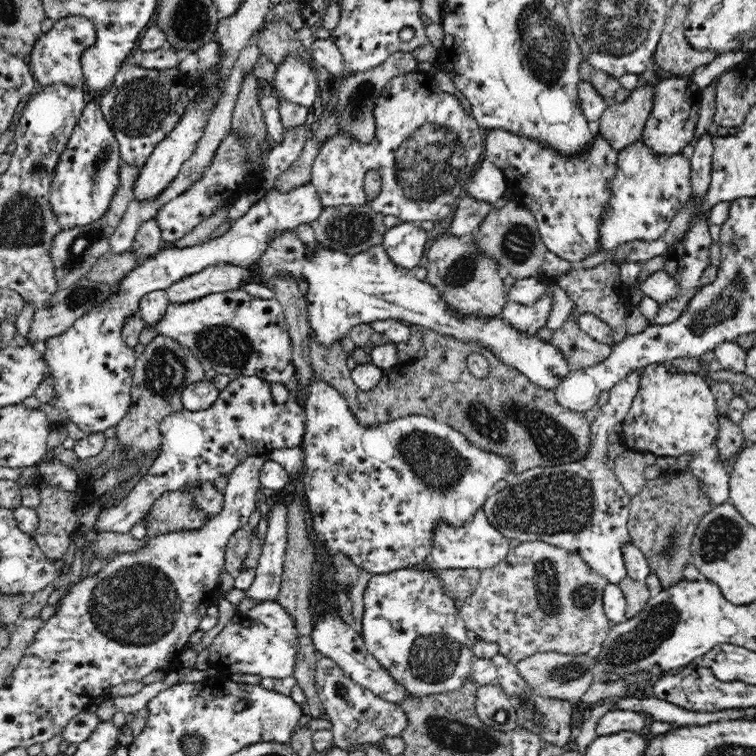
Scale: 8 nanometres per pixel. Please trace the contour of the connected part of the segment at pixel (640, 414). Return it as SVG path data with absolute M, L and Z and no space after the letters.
M651 364L643 370L644 372L640 374L640 388L638 388L629 413L618 428L624 440L624 446L630 451L650 452L661 457L679 457L682 454L688 454L690 456L689 467L706 489L711 502L717 506L726 503L726 500L729 499L729 474L724 470L726 462L720 457L720 449L718 449L719 416L712 392L713 385L707 382L702 372L671 374L663 364Z

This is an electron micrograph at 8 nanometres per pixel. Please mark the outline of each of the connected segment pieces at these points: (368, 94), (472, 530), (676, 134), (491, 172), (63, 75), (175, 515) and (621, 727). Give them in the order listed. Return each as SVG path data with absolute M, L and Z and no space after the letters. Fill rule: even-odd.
M396 51L386 57L386 60L374 66L374 68L364 72L348 73L337 83L336 91L338 93L338 103L335 110L340 115L340 130L348 132L358 140L369 143L375 135L375 124L373 121L373 106L375 99L382 92L384 85L398 75L403 75L414 71L417 68L416 57L409 52Z
M480 510L474 519L460 528L447 526L445 522L438 522L434 528L434 546L430 556L424 560L422 566L434 571L445 568L475 568L486 570L496 566L506 558L510 548L509 539L500 534L487 520L484 511Z
M666 75L656 86L654 92L654 106L650 112L641 138L654 151L673 155L693 142L696 122L701 104L702 89L688 76Z
M487 159L480 162L480 168L466 186L468 195L490 203L496 202L506 190L504 174Z
M72 15L55 22L51 30L42 34L36 40L30 56L26 59L32 76L36 80L38 88L61 84L70 88L77 88L82 92L88 91L86 77L82 71L82 54L98 42L99 34L96 26L88 18L80 15Z
M166 492L153 505L146 516L146 528L149 534L164 534L170 531L197 529L210 516L198 513L192 507L192 496L189 492Z
M633 710L608 711L597 722L596 732L599 735L616 734L620 732L641 733L648 726L649 717L646 713Z

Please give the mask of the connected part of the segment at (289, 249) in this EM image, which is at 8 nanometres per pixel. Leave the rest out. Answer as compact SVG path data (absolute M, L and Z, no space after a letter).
M286 231L269 239L266 250L252 268L252 280L264 286L271 286L274 280L282 276L289 276L296 283L298 280L308 283L309 325L316 339L324 345L342 340L351 326L395 320L419 324L421 328L433 330L440 336L481 346L489 350L502 365L518 371L532 385L546 391L556 391L570 372L564 353L537 334L520 331L501 316L460 315L454 311L436 287L426 280L416 279L416 269L398 268L389 260L382 244L368 252L347 255L320 244L310 249L300 240L298 233Z

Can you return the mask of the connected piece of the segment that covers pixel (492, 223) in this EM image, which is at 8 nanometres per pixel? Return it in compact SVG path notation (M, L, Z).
M508 200L502 208L493 209L474 233L474 239L482 252L496 259L498 266L506 267L509 274L516 279L538 274L547 251L535 216L524 203L514 200Z

